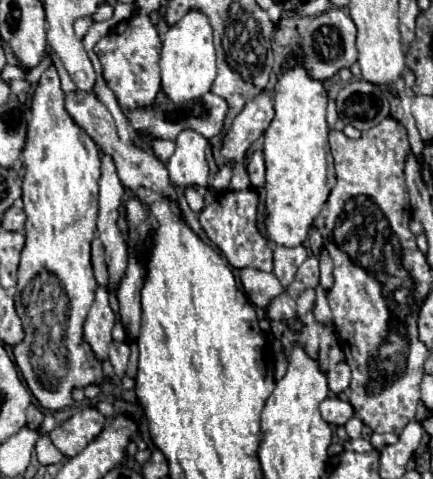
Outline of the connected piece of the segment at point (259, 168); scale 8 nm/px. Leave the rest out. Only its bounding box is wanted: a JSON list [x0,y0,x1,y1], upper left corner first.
[247,152,264,188]

